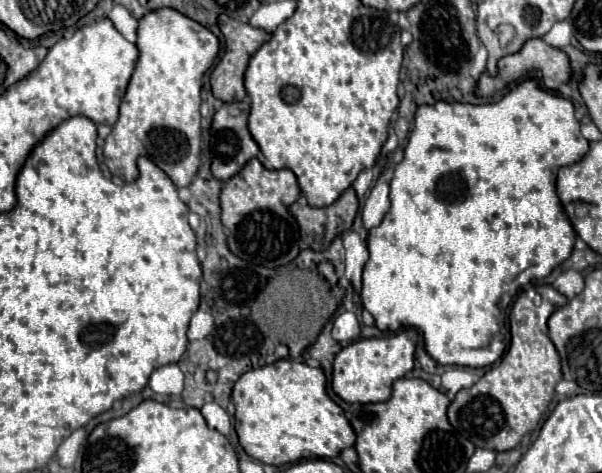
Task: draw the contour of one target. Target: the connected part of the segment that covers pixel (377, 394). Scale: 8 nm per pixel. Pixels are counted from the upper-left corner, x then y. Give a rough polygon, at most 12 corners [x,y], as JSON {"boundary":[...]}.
{"boundary":[[418,333],[358,339],[334,359],[346,403],[382,403],[414,369]]}

